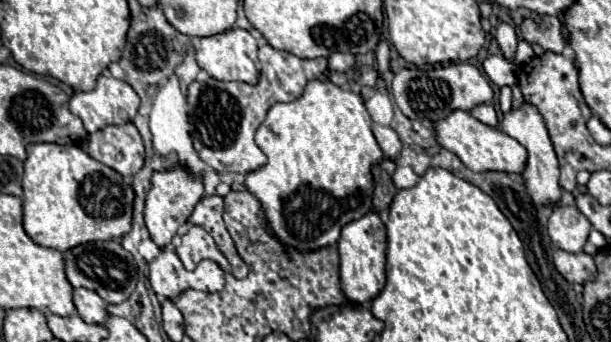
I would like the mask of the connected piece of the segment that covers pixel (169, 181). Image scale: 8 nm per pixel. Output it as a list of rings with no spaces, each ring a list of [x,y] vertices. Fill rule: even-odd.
[[[176,167],[172,171],[162,171],[152,175],[152,189],[148,191],[146,197],[144,219],[152,241],[160,249],[172,249],[172,237],[176,235],[178,227],[182,227],[188,221],[194,205],[202,199],[202,195],[204,195],[204,187],[200,177],[190,175],[186,167]]]

